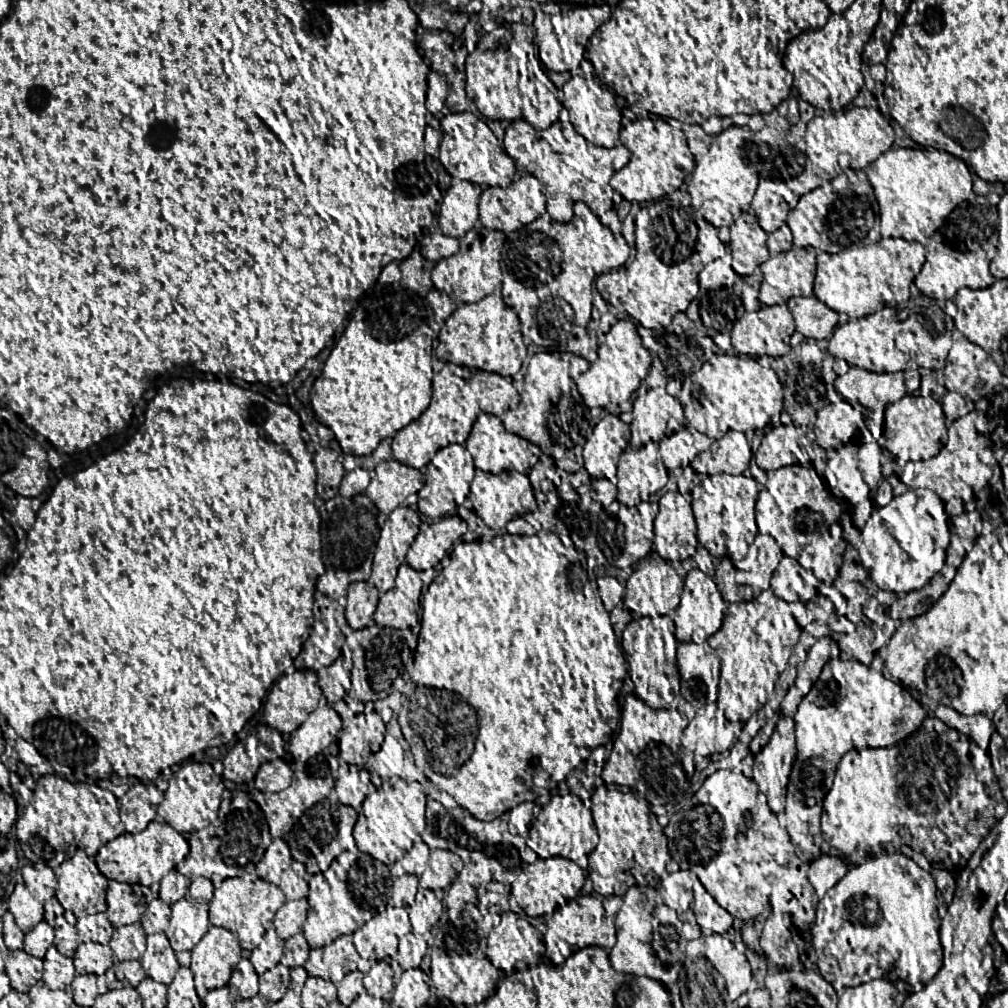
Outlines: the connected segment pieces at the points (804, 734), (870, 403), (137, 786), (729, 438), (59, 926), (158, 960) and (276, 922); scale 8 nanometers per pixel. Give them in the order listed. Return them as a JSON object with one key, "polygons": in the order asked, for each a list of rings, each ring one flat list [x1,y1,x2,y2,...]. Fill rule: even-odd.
{"polygons":[[[831,659,823,667,819,679,801,699,793,717,797,757,787,783,787,805,783,815,785,829,797,847,797,853,809,855,811,859,821,855,823,839,819,831,819,815,841,757,853,749,891,747,917,729,925,717,925,709,907,689,857,659]],[[849,367,845,375,835,379,835,389,847,399,857,401,865,409,887,407,920,387,917,370,895,373,873,373,861,367],[912,371,912,377,910,376]],[[135,781,127,791,127,795,119,799,123,829,127,833,137,833,145,829,155,819,161,801,163,801,163,793,157,791,153,783]],[[727,431,719,439,711,439,711,447,691,461,700,474,743,473,751,461,749,441,741,431]],[[57,911,57,915,49,915,49,917,45,917,45,919,47,919,47,923,51,925,51,929,55,931,55,941,53,941,53,945,57,947,57,951,59,951,61,955,65,955,65,957,71,957,71,955,75,953,75,949,77,949,77,933,75,933,75,927,69,925,69,923,63,919,61,911]],[[155,933,147,937,147,951,143,953,141,969,145,969,145,977,151,977,157,983,169,985,179,969,175,955,169,947,169,941,163,933]],[[297,899,297,901,285,901,273,919,273,927,281,939,287,939,295,933,301,931,301,925,307,915,307,899]]]}

